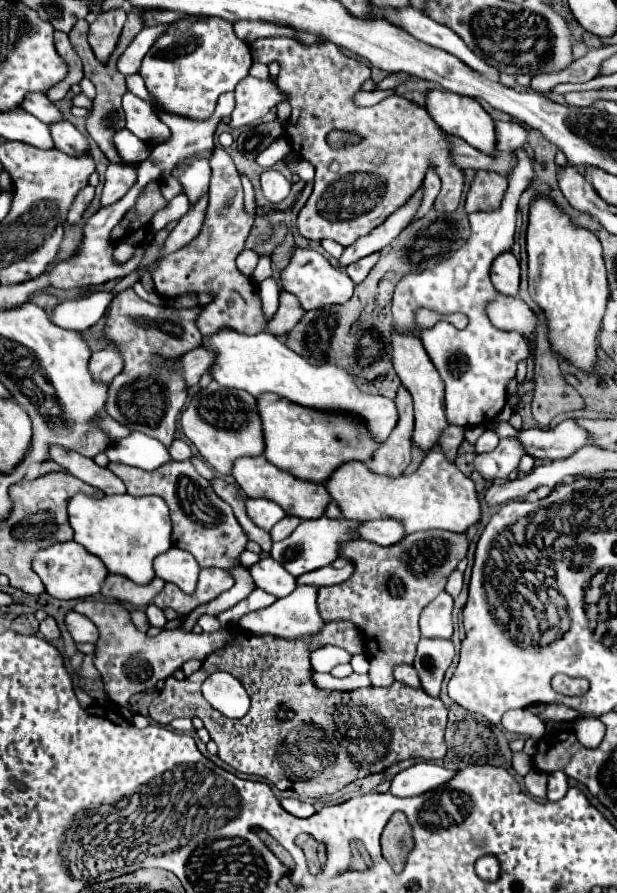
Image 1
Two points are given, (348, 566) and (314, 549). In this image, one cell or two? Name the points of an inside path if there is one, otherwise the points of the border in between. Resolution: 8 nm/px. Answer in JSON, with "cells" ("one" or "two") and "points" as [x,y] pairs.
{"cells":"two","points":[[297,578],[303,574],[311,573],[316,571],[316,569],[330,565],[330,563],[337,561],[337,558],[341,556]]}

